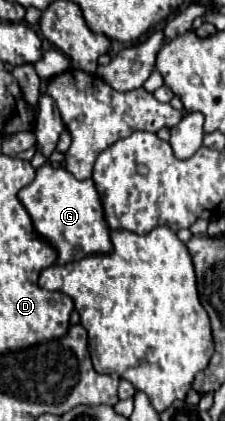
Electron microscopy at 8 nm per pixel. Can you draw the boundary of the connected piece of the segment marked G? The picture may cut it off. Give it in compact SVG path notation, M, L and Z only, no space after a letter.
M48 159L36 169L36 179L18 191L18 199L26 207L36 235L46 239L56 251L58 265L112 249L110 229L102 217L102 201L92 179L78 181L64 167L52 165L52 159Z

